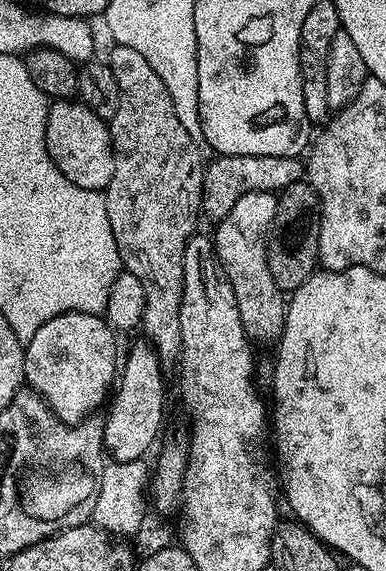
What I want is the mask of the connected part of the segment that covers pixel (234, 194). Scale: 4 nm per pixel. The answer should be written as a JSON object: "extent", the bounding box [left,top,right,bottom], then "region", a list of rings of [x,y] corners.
{"extent":[201,154,304,222],"region":[[[238,154],[236,156],[213,157],[214,161],[205,165],[202,174],[202,210],[201,215],[211,222],[225,218],[228,210],[240,202],[244,194],[253,192],[279,193],[288,185],[303,179],[304,164],[296,156],[257,156],[256,154]]]}

